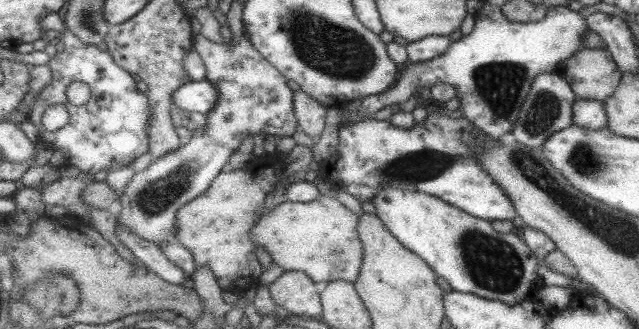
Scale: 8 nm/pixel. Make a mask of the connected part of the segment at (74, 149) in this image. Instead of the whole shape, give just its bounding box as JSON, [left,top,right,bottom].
[32,27,153,174]

